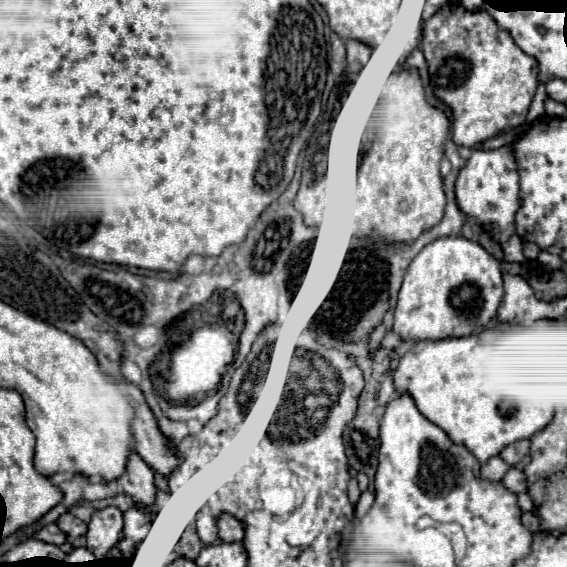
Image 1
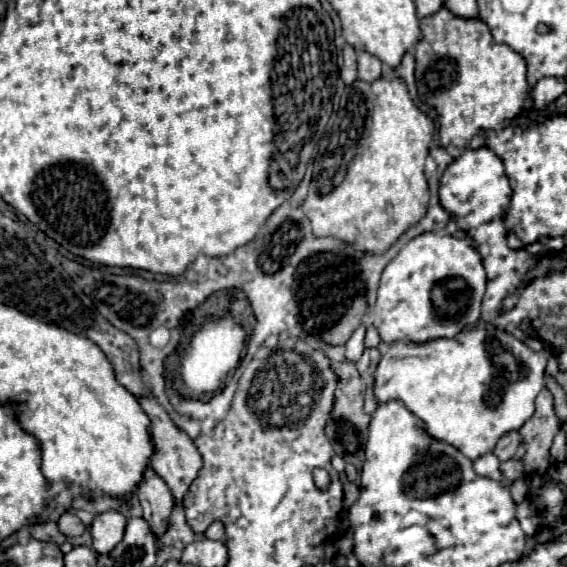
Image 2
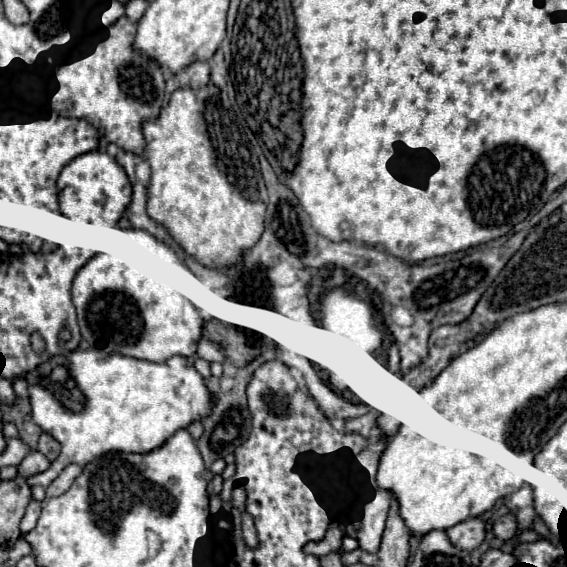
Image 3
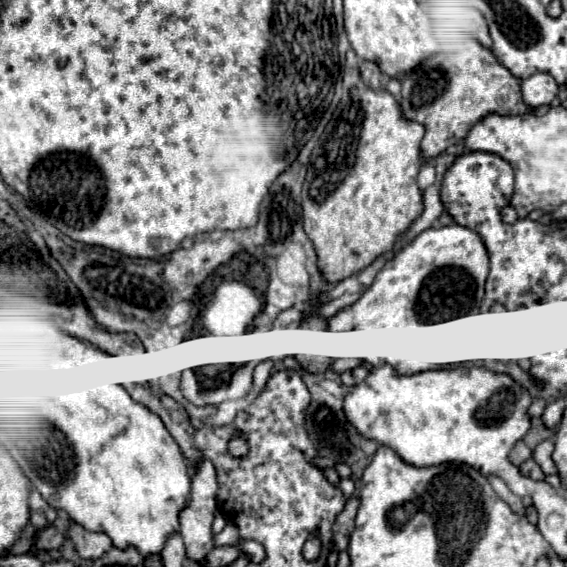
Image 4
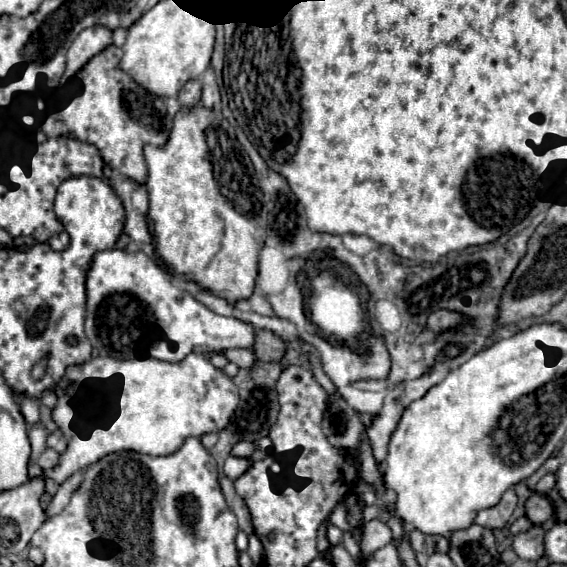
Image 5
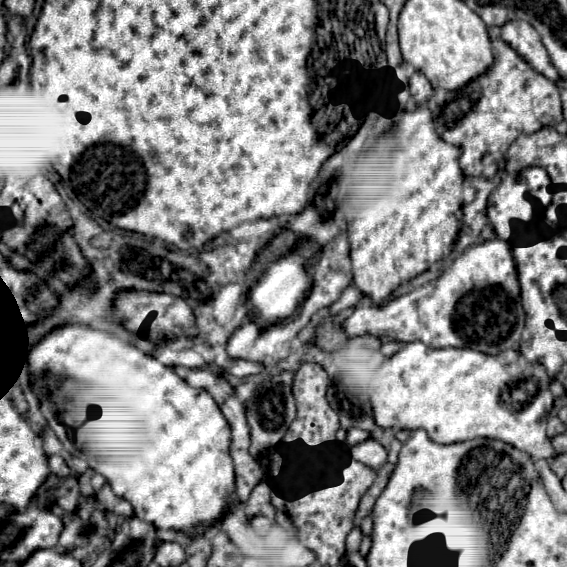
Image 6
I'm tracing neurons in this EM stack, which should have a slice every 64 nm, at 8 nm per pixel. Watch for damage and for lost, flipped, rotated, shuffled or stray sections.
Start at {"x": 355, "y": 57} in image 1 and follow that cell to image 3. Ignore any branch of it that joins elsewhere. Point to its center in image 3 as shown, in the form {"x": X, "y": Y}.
{"x": 198, "y": 73}

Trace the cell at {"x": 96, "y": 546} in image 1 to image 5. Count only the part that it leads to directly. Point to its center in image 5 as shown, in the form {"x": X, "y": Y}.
{"x": 496, "y": 518}

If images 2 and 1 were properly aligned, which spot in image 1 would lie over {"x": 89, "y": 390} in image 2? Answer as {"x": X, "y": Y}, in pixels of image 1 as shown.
{"x": 77, "y": 384}

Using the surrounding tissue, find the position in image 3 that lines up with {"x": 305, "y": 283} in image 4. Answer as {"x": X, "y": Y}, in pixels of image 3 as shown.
{"x": 264, "y": 285}

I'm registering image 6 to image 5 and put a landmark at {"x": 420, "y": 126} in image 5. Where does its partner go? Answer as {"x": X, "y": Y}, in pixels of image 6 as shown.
{"x": 189, "y": 115}

